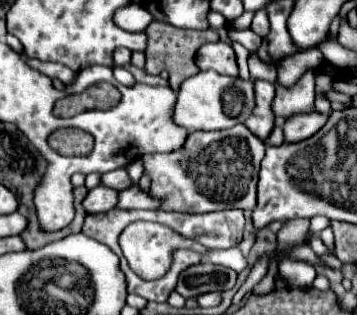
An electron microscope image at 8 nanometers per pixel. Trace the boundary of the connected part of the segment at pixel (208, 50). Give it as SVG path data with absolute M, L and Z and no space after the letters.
M206 43L198 49L196 55L196 63L200 65L202 71L216 71L220 75L230 75L230 77L238 77L238 65L236 65L236 55L232 45L228 43Z

